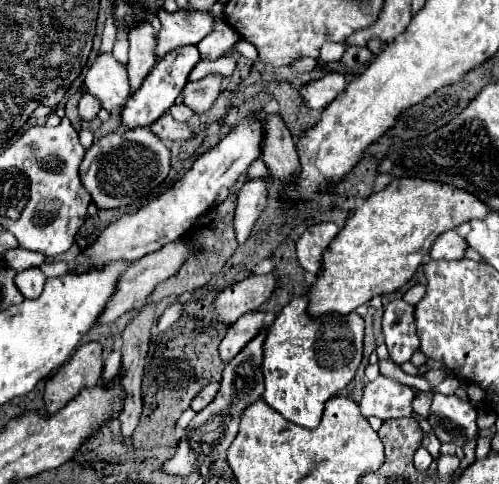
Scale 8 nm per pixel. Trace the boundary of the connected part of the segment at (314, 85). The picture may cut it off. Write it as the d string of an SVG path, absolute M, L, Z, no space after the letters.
M340 72L324 74L318 80L312 80L300 88L300 98L306 108L322 110L326 108L340 92L346 88L346 76Z

